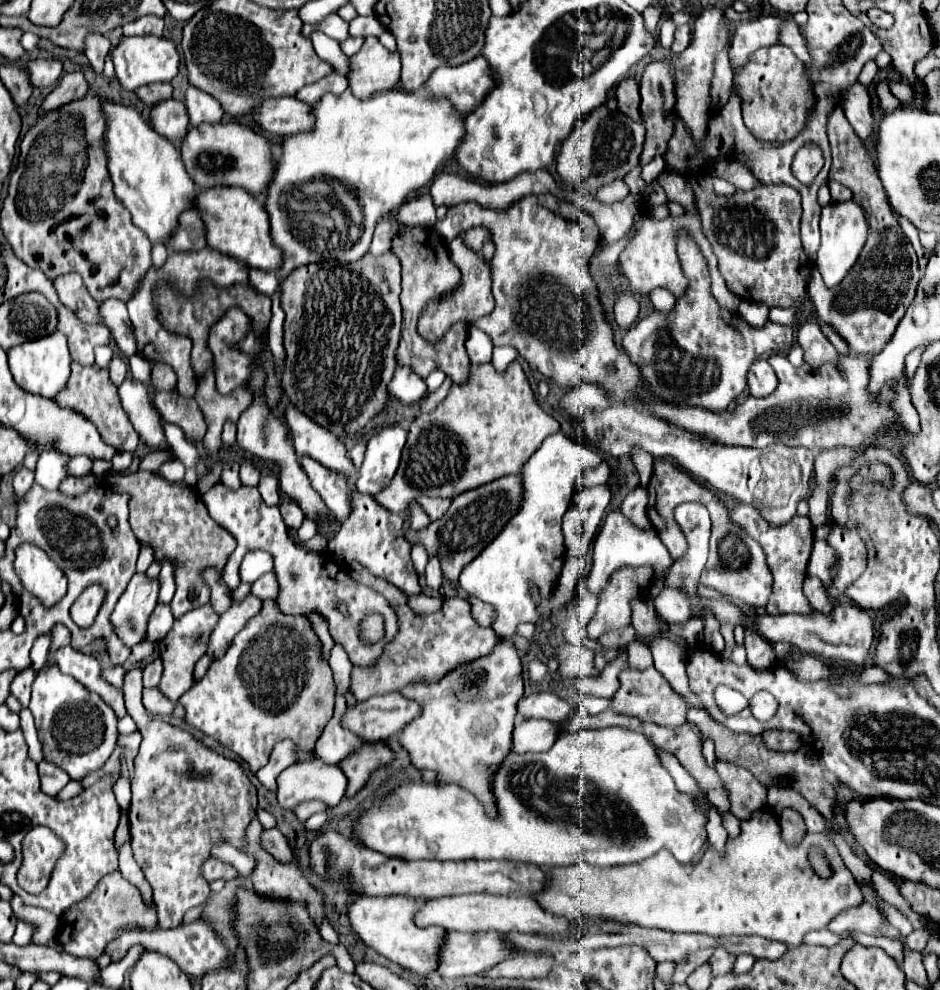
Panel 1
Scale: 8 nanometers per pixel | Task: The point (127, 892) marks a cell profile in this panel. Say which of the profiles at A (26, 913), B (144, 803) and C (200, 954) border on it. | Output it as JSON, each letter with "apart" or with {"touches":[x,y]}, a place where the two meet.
{"A":{"touches":[56,927]},"B":{"touches":[156,913]},"C":{"touches":[129,931]}}

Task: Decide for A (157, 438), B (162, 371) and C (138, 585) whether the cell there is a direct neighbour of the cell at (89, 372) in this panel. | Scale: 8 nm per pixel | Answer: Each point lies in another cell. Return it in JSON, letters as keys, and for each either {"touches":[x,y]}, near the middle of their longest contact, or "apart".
{"A":{"touches":[126,414]},"B":"apart","C":"apart"}

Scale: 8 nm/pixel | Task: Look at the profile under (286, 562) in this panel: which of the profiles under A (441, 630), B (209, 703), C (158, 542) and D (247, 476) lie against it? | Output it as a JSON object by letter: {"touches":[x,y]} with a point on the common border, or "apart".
{"A":{"touches":[390,605]},"B":{"touches":[287,613]},"C":{"touches":[222,527]},"D":{"touches":[249,485]}}

